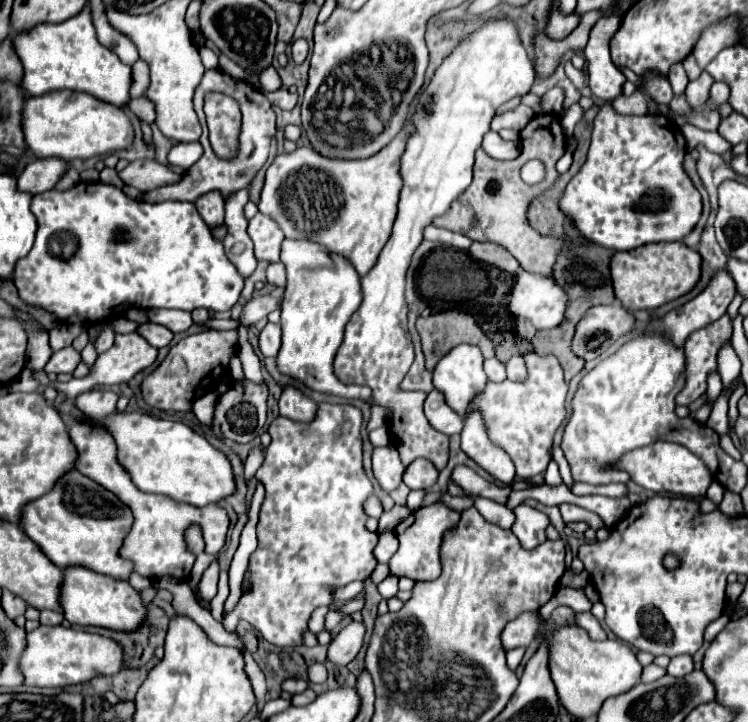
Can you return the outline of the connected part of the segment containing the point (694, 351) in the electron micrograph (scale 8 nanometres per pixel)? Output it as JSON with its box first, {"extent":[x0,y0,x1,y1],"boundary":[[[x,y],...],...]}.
{"extent":[676,314,732,406],"boundary":[[[724,314],[720,320],[692,332],[686,338],[686,386],[676,398],[678,404],[690,406],[700,396],[704,396],[708,388],[708,374],[718,370],[718,350],[732,336],[732,320]]]}

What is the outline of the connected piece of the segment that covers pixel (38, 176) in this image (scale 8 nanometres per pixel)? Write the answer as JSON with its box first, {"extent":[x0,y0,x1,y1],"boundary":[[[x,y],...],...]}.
{"extent":[16,158,70,194],"boundary":[[[48,158],[48,160],[34,160],[30,162],[22,174],[16,178],[16,186],[20,192],[28,194],[42,194],[54,188],[54,184],[60,180],[60,176],[66,172],[70,164],[64,164],[62,160]]]}

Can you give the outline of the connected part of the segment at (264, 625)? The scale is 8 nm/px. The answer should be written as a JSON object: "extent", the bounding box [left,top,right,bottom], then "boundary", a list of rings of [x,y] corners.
{"extent":[222,404,378,646],"boundary":[[[318,404],[318,408],[320,416],[308,428],[300,428],[300,424],[278,416],[268,430],[272,442],[266,450],[264,464],[256,472],[256,478],[266,488],[266,498],[258,522],[258,548],[248,564],[252,590],[240,598],[222,622],[226,630],[236,630],[238,622],[246,620],[276,646],[302,644],[302,632],[308,628],[312,610],[332,604],[330,588],[366,580],[376,566],[372,550],[378,534],[364,528],[366,514],[362,510],[364,500],[372,494],[372,484],[362,468],[362,414],[350,404]]]}

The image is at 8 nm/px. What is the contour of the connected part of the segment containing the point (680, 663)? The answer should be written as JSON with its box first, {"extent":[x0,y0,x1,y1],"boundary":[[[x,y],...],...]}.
{"extent":[668,656,694,676],"boundary":[[[676,656],[670,660],[670,666],[668,666],[670,676],[686,676],[692,670],[694,670],[692,656]]]}

